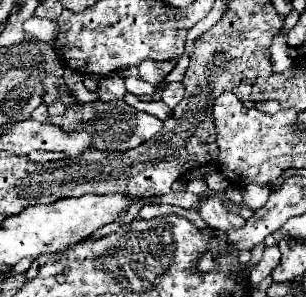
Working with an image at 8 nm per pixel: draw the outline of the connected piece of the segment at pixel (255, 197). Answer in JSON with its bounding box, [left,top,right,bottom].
[241,185,271,209]

